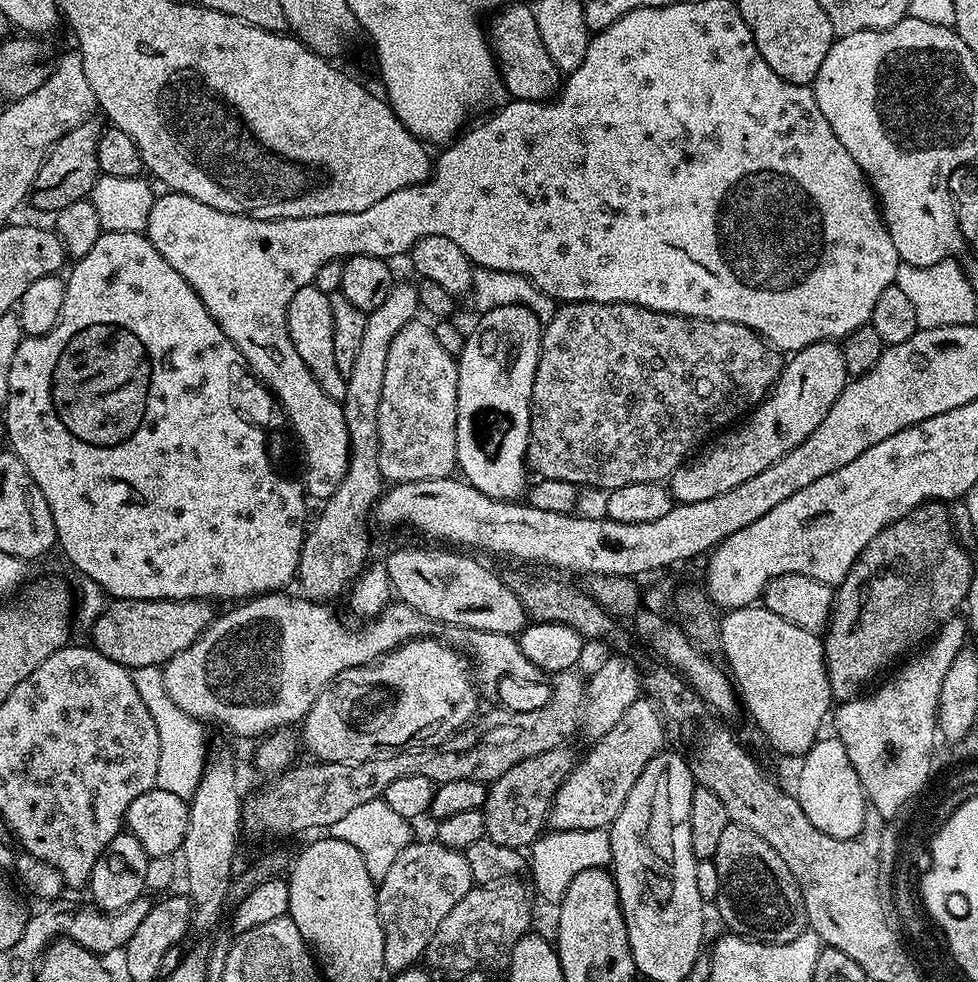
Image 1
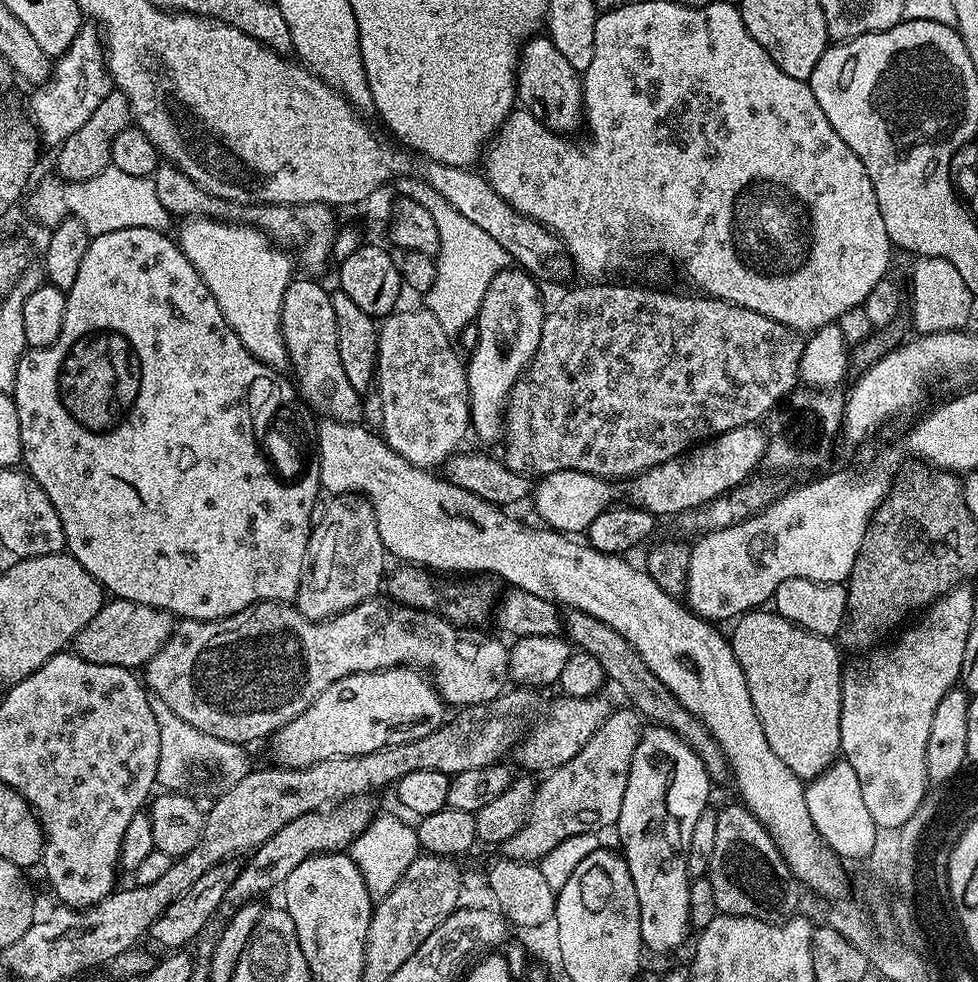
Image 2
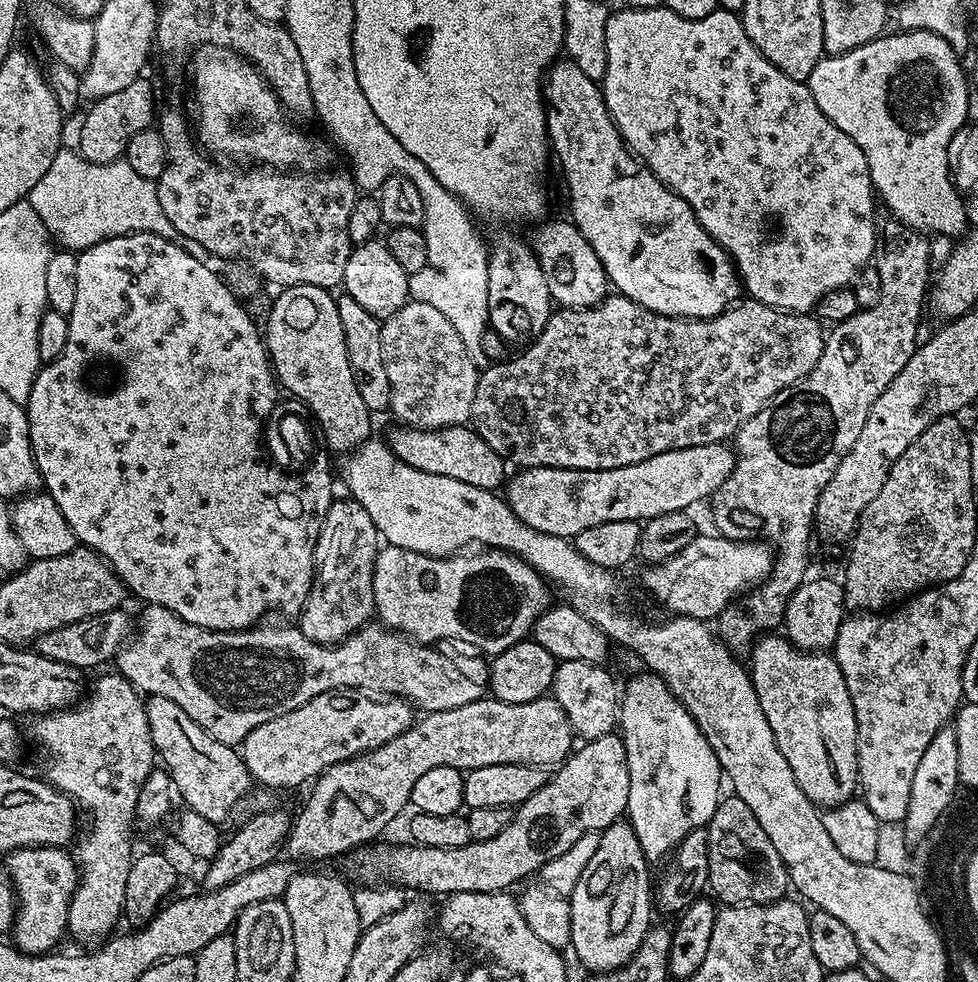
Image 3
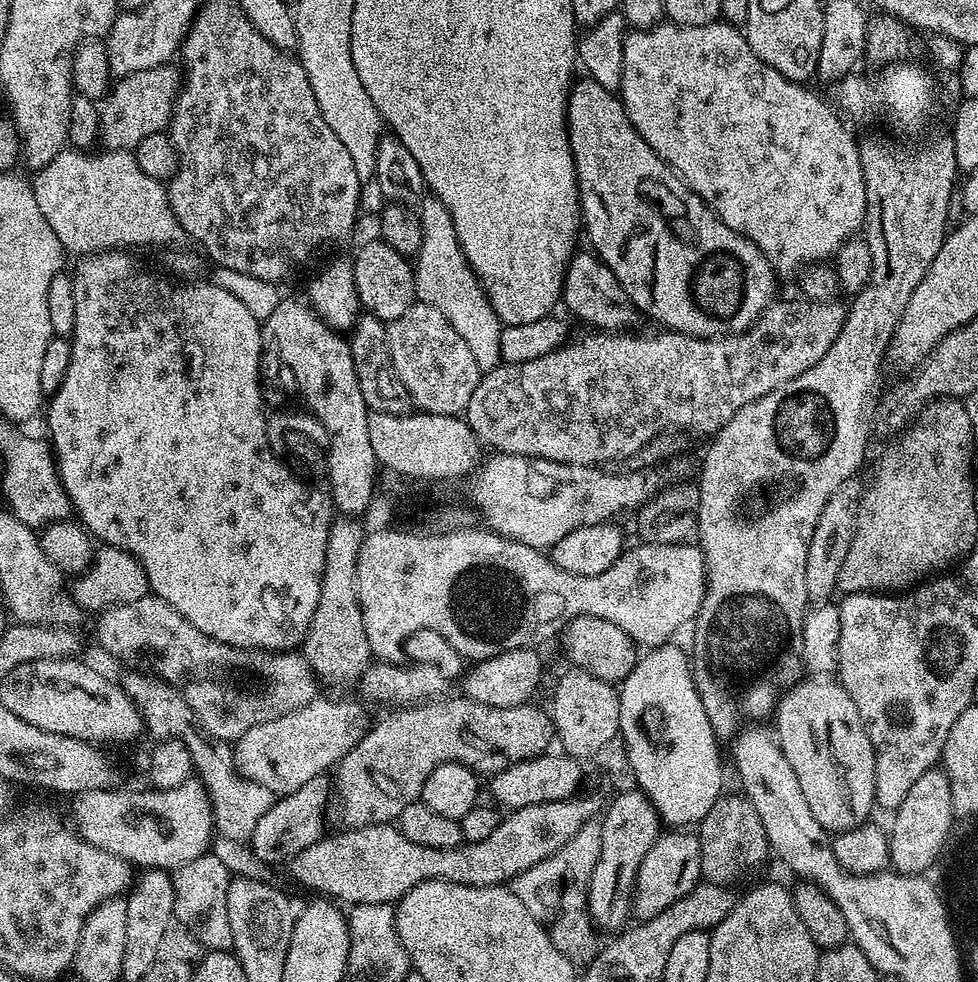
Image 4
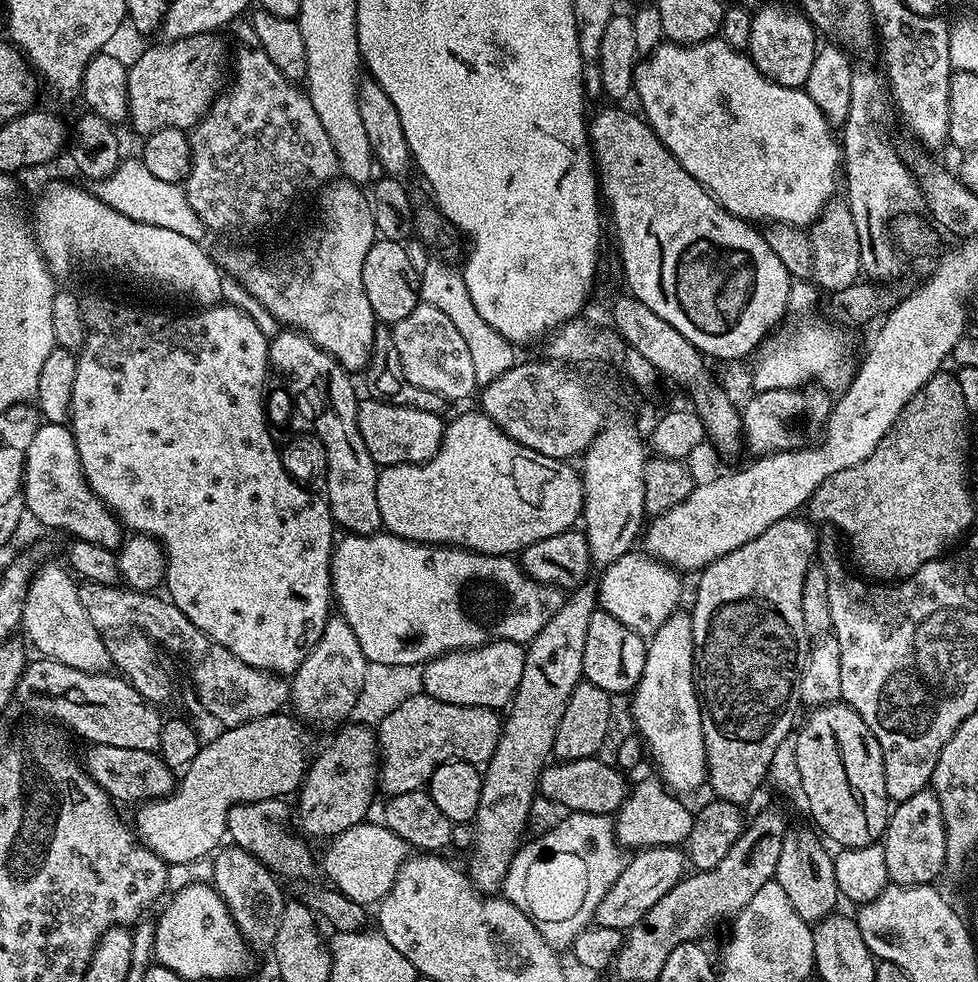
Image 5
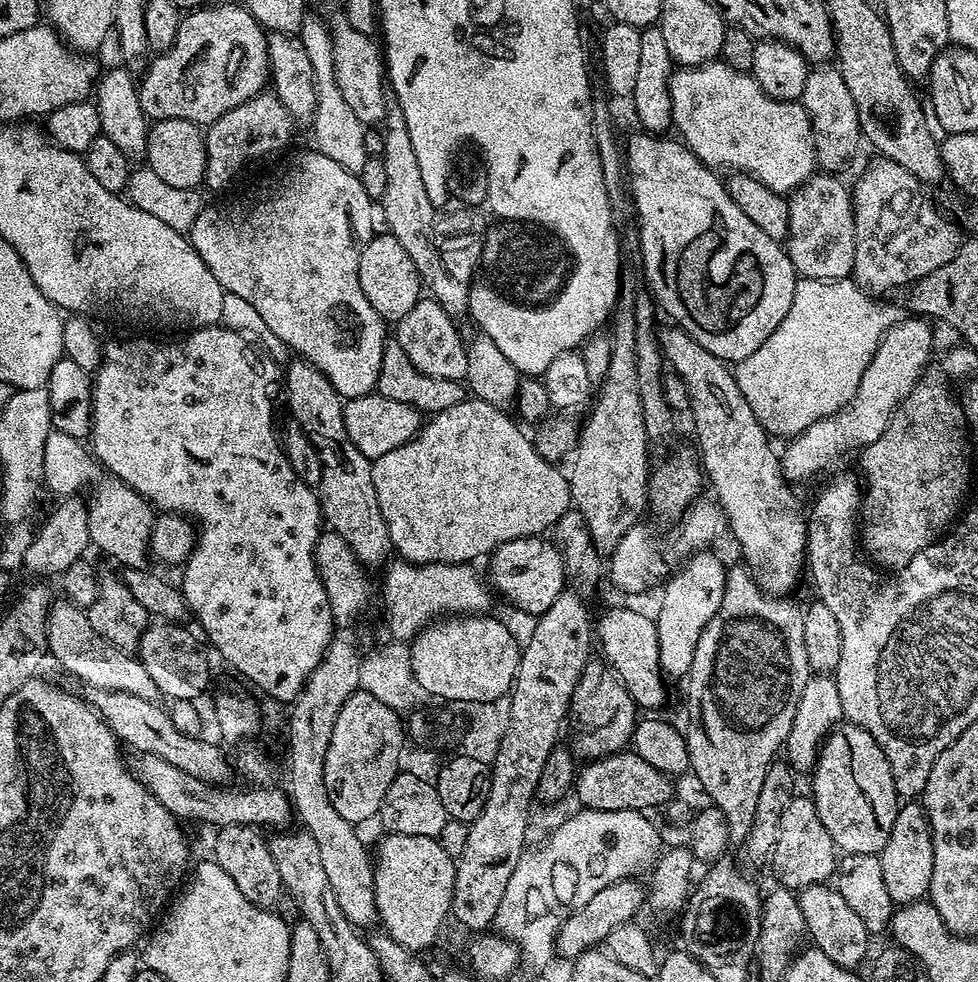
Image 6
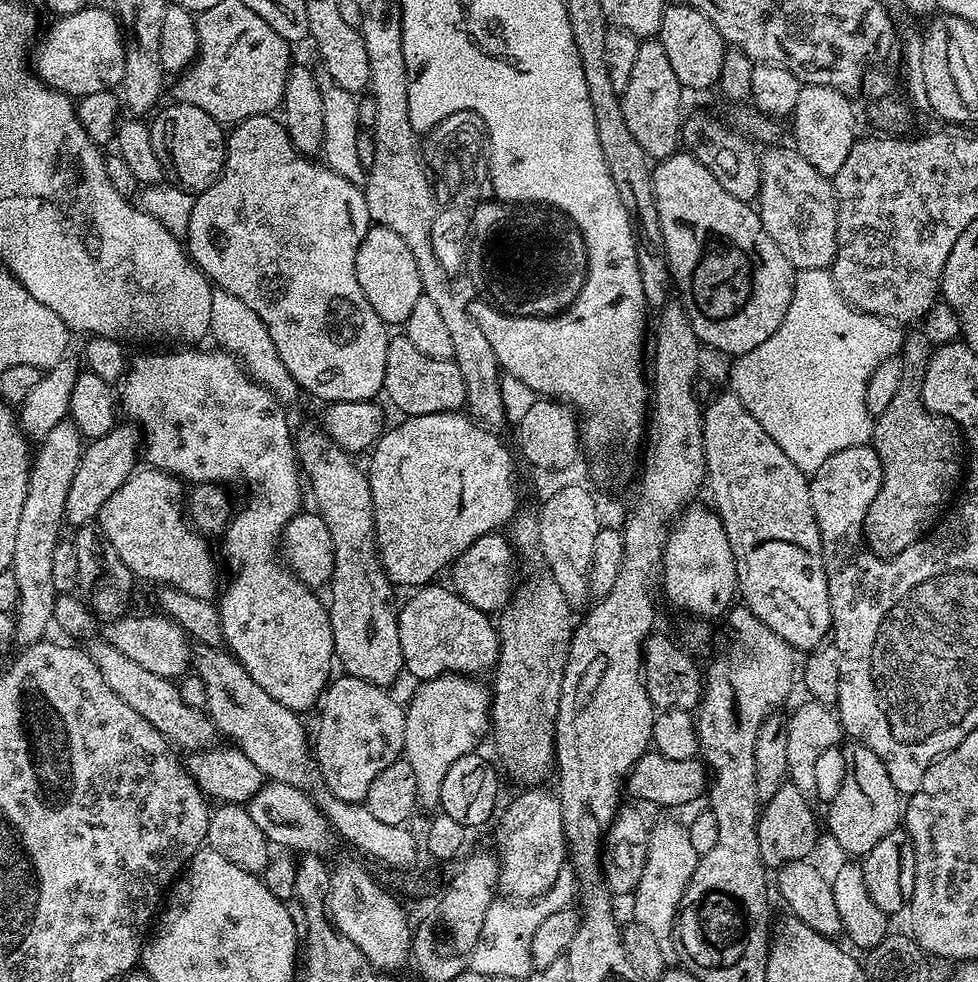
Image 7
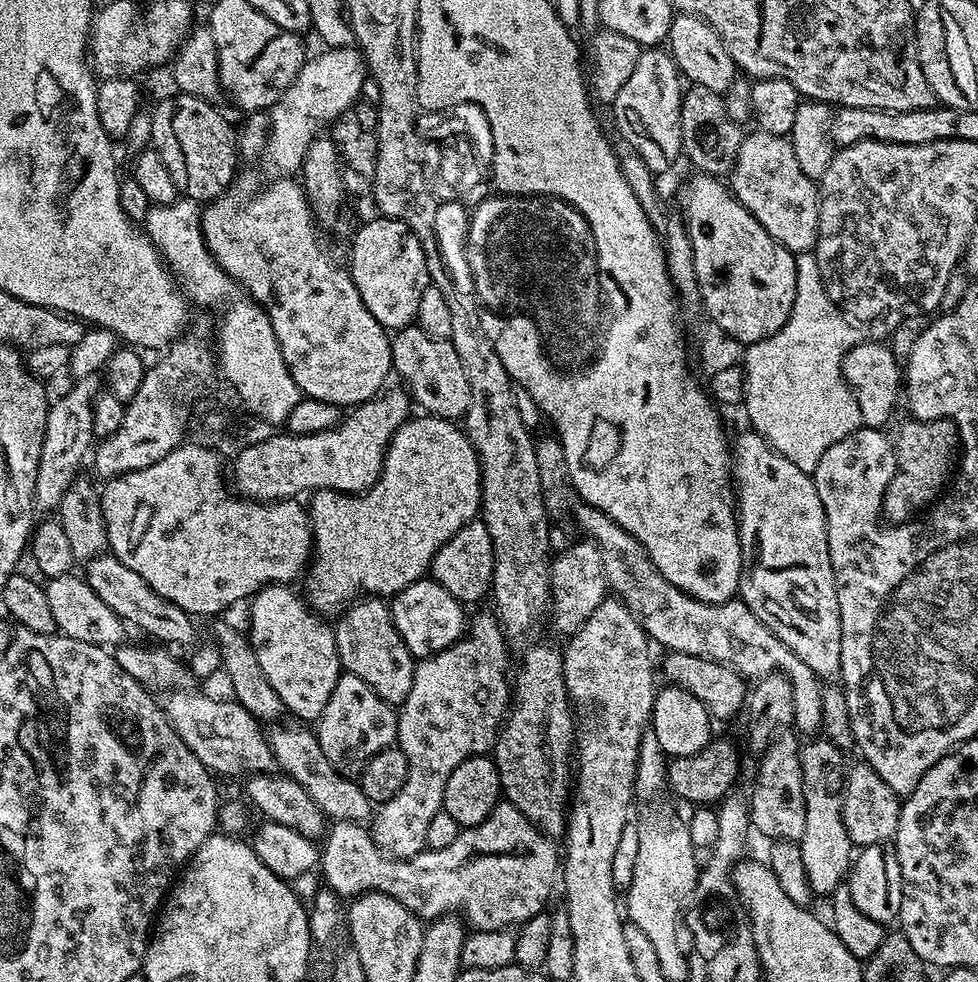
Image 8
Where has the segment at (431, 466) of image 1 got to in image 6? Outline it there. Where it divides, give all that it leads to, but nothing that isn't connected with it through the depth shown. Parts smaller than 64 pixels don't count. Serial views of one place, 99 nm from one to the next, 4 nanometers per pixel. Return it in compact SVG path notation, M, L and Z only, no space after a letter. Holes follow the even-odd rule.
M422 298L402 319L395 321L394 339L406 350L406 358L422 370L422 374L430 374L430 378L446 378L463 381L468 365L468 349L465 337L460 337L454 318L442 310L442 306L431 298Z

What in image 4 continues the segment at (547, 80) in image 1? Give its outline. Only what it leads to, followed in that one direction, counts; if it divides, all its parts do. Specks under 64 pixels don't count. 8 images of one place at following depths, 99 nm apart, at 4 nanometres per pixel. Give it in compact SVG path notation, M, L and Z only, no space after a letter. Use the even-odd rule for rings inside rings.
M577 79L572 85L571 92L568 93L568 141L572 147L576 181L580 191L580 219L583 235L585 237L588 235L588 240L592 243L590 245L591 251L599 256L606 266L610 266L610 270L614 270L614 278L622 286L622 290L626 290L632 303L643 315L645 312L646 315L661 320L664 323L661 325L665 329L681 332L687 336L701 336L703 340L710 340L722 336L737 336L738 333L745 332L768 309L769 304L773 303L774 297L777 295L775 292L778 273L766 258L766 254L762 254L762 250L758 250L758 246L754 246L754 242L750 242L745 236L730 230L730 226L723 224L713 214L703 198L694 194L692 189L668 167L665 160L658 158L658 154L654 154L654 150L650 150L646 138L642 138L642 134L638 134L638 130L634 130L634 126L624 109L624 103L617 93L606 90L606 86L598 86L598 82L593 80Z

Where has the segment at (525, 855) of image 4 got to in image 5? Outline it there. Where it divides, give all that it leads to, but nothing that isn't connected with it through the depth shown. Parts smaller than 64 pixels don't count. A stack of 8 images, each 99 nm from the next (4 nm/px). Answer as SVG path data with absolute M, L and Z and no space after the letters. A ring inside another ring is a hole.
M382 822L355 824L331 837L327 844L324 860L322 856L322 872L328 875L327 883L346 894L346 898L365 906L379 905L390 894L398 870L410 855L410 845Z

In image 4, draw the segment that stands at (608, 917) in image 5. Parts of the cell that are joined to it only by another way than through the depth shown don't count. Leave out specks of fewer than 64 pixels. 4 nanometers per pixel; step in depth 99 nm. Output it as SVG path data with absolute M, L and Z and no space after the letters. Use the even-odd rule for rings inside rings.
M672 830L669 834L661 835L659 840L650 846L646 858L642 858L642 866L636 875L636 887L634 889L634 916L637 921L649 920L666 906L674 906L678 898L686 898L690 890L701 883L700 867L702 866L702 854L700 853L700 841L688 830Z

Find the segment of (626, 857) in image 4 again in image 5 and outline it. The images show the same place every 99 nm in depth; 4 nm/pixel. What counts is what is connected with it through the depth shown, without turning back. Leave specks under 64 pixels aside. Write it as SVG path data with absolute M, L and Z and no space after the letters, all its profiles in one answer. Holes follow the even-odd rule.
M651 778L635 785L625 795L619 810L614 813L616 839L628 850L670 848L683 845L692 829L694 812L680 800L683 799L665 787L659 779Z

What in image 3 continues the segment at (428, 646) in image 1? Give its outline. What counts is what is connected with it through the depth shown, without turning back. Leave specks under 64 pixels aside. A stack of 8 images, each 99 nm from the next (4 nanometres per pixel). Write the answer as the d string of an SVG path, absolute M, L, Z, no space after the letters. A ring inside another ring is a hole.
M354 688L323 692L298 706L298 710L290 710L290 714L254 726L242 745L244 765L257 785L265 784L268 788L307 785L315 781L325 768L352 756L361 756L371 748L382 746L390 738L398 738L398 734L414 723L412 712L413 705L399 698L377 698Z

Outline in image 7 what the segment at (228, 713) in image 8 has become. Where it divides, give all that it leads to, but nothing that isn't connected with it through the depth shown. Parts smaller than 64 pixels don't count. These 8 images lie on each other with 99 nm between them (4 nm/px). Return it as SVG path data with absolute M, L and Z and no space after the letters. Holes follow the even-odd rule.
M100 642L90 648L92 660L98 666L106 686L126 702L133 710L138 710L150 726L154 726L169 740L177 749L199 750L213 747L218 733L215 724L208 719L207 715L199 708L191 708L182 700L177 685L171 679L159 677L152 674L145 667L138 666L137 662L132 662L126 655L120 653L114 645L107 642Z

